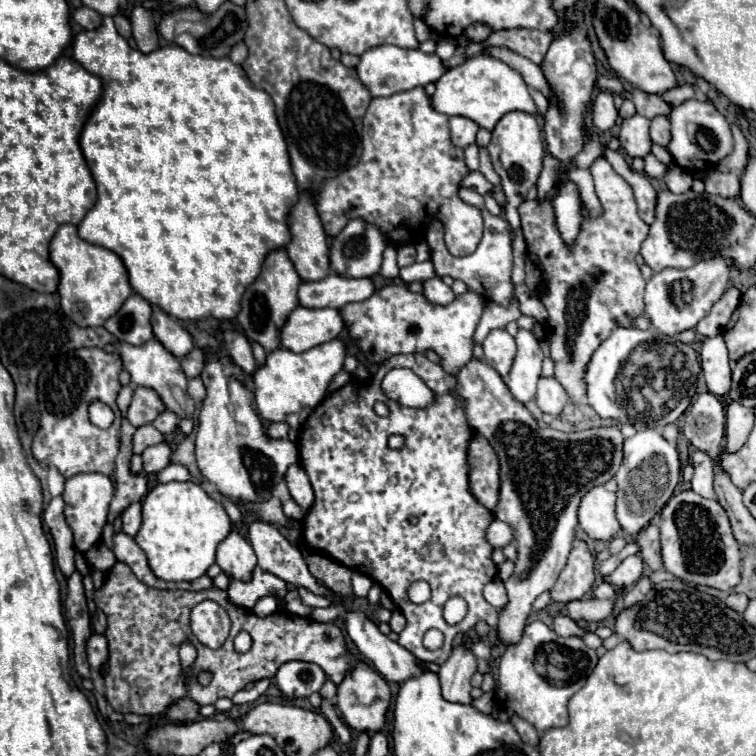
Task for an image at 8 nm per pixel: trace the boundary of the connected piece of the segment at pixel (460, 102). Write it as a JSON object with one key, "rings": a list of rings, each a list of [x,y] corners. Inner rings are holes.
{"rings":[[[478,54],[466,58],[460,66],[446,70],[436,80],[436,92],[432,96],[432,108],[446,116],[464,116],[476,122],[480,128],[494,130],[496,122],[512,110],[522,110],[528,114],[536,114],[534,100],[522,80],[522,76],[512,70],[502,60],[496,60],[490,54]]]}

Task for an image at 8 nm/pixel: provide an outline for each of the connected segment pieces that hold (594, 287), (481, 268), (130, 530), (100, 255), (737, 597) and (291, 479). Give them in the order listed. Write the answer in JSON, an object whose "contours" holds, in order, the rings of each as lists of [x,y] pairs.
{"contours":[[[[596,158],[590,166],[590,174],[594,178],[596,196],[602,204],[600,216],[590,216],[588,208],[582,208],[582,224],[576,240],[572,244],[566,244],[562,240],[562,234],[556,226],[556,214],[552,208],[552,200],[556,198],[556,188],[552,188],[544,200],[522,200],[518,206],[518,214],[522,220],[522,234],[528,246],[528,252],[534,254],[544,270],[544,292],[542,292],[542,304],[548,310],[548,322],[546,322],[546,338],[550,340],[550,358],[554,360],[554,378],[560,380],[560,384],[566,388],[566,392],[572,398],[584,398],[584,368],[592,356],[592,352],[600,346],[602,340],[610,336],[610,332],[618,326],[632,326],[632,318],[640,316],[644,312],[644,278],[640,274],[640,268],[636,266],[634,258],[640,252],[642,242],[648,236],[648,224],[640,218],[632,186],[612,170],[612,166],[606,162],[606,158]]],[[[460,188],[460,198],[476,208],[480,208],[482,216],[484,216],[484,236],[476,248],[474,254],[464,256],[464,258],[456,258],[452,254],[448,254],[444,240],[442,240],[442,232],[440,232],[440,222],[432,222],[426,234],[426,242],[430,246],[430,254],[432,254],[432,264],[434,264],[434,272],[436,276],[452,276],[452,278],[460,278],[462,282],[466,282],[468,290],[476,292],[476,294],[484,294],[486,298],[498,302],[498,304],[508,304],[508,300],[514,296],[514,288],[512,288],[512,280],[510,280],[510,272],[512,272],[512,238],[510,238],[510,226],[504,218],[500,216],[492,216],[486,206],[484,206],[484,198],[470,190],[470,188]]],[[[134,502],[122,514],[122,530],[130,536],[136,536],[136,532],[140,530],[140,524],[142,524],[142,512],[140,510],[142,510],[142,504]]],[[[62,224],[54,234],[50,242],[50,262],[60,274],[60,308],[78,326],[102,326],[104,320],[114,316],[120,310],[120,304],[124,304],[124,300],[132,294],[122,260],[102,246],[80,240],[74,224]]],[[[734,592],[734,594],[730,594],[730,596],[726,598],[726,606],[732,608],[732,610],[736,610],[738,614],[742,614],[742,612],[746,610],[746,606],[748,606],[748,596]]],[[[292,464],[288,468],[286,482],[288,482],[288,490],[290,490],[294,502],[302,510],[310,510],[314,504],[314,490],[312,490],[312,484],[308,480],[308,474],[304,472],[304,468],[300,464]]]]}

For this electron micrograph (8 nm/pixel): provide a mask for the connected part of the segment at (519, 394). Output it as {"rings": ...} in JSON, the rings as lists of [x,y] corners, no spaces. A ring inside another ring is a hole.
{"rings":[[[518,330],[516,346],[518,354],[506,378],[506,386],[520,404],[528,404],[536,396],[536,382],[542,370],[544,354],[540,354],[540,344],[530,330]]]}

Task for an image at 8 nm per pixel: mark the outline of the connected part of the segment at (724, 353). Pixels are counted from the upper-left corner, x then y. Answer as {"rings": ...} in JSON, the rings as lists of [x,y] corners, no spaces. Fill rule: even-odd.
{"rings":[[[712,336],[702,342],[700,348],[700,362],[702,362],[702,372],[708,384],[708,390],[716,396],[728,394],[728,384],[730,384],[730,366],[728,366],[728,350],[724,344],[724,338]]]}

